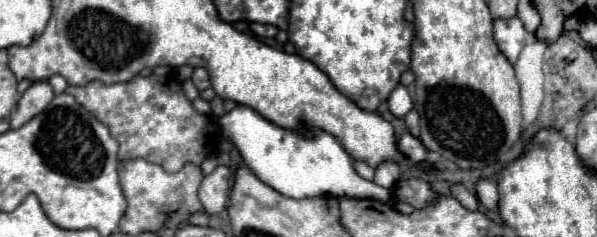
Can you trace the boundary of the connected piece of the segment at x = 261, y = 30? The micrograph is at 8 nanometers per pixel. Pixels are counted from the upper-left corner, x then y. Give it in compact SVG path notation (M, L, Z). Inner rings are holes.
M250 23L250 29L258 37L274 37L278 33L278 27L274 27L274 25L262 25L262 23Z

